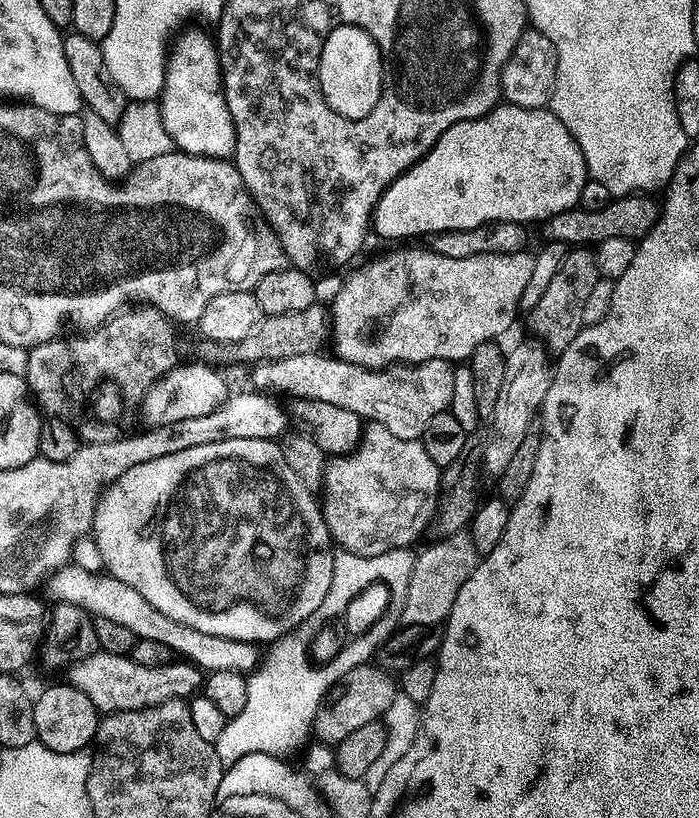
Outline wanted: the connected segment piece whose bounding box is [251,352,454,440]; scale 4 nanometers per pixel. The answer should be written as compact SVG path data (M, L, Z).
M320 352L294 354L294 358L265 360L251 369L251 387L265 393L293 392L296 398L330 402L342 410L354 410L365 421L386 426L398 438L418 440L434 414L449 411L454 398L454 368L447 360L427 360L421 364L390 368L363 368Z

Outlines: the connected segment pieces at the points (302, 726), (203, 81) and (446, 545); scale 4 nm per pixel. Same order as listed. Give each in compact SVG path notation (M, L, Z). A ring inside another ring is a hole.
M294 636L281 637L269 648L272 649L269 650L268 657L265 660L263 657L255 671L248 676L246 706L242 706L242 714L231 717L225 723L222 734L218 734L218 738L214 742L216 753L225 770L234 766L234 762L246 758L246 754L270 754L288 758L291 752L298 751L300 747L303 749L313 735L312 723L316 717L316 711L320 709L320 704L324 701L332 685L341 679L346 670L345 665L342 666L340 662L333 660L324 663L311 662L306 658L298 660L298 642Z
M184 32L171 45L164 65L164 88L158 103L166 134L179 151L189 152L192 156L210 156L213 160L231 157L236 150L236 131L230 118L230 110L224 97L224 83L220 77L220 53L216 51L216 42L204 32Z
M467 531L459 532L453 536L445 536L437 539L436 544L432 544L429 548L419 549L416 561L413 564L413 572L410 574L408 588L402 592L404 598L404 609L400 612L401 625L406 624L430 624L440 626L445 623L450 614L450 610L454 606L454 598L458 598L458 590L462 590L462 586L470 578L470 574L476 568L478 563L478 553L471 535Z

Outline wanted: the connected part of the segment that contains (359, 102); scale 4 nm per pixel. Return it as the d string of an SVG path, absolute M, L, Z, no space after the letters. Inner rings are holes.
M358 28L336 30L324 50L322 82L330 102L348 116L362 116L370 110L378 92L378 52L372 40Z

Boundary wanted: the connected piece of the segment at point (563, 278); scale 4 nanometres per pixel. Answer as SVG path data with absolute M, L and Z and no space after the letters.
M576 246L565 256L562 266L558 266L558 274L550 278L550 286L542 293L542 298L527 313L528 328L535 339L543 344L549 353L559 354L578 338L580 329L585 327L582 322L582 309L590 298L590 290L594 290L594 282L602 279L596 265L595 251L584 246Z

